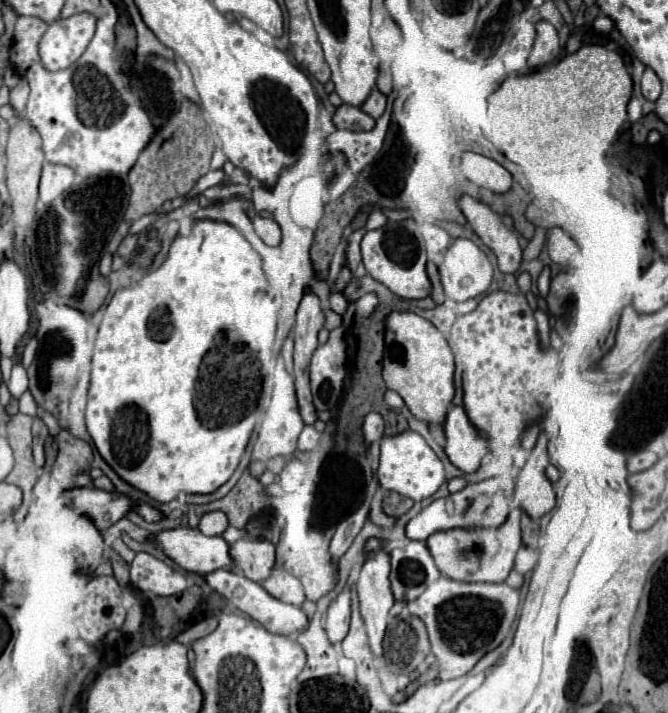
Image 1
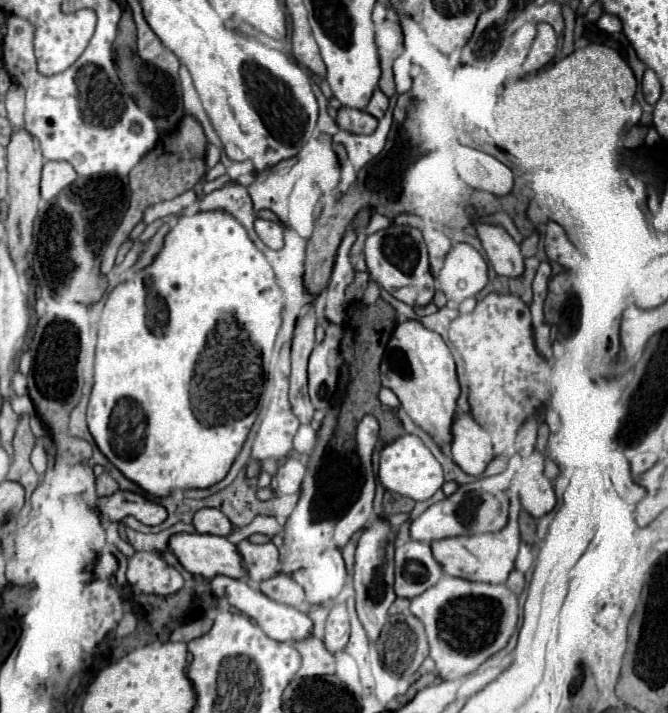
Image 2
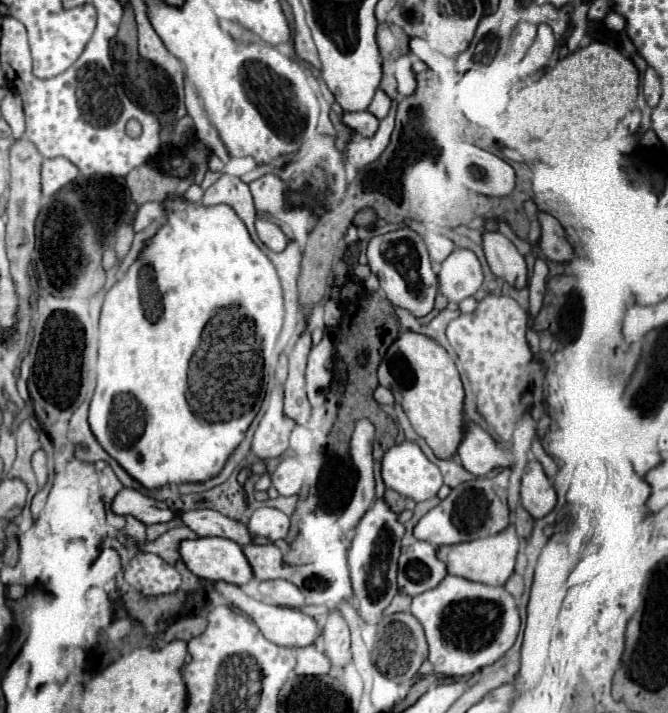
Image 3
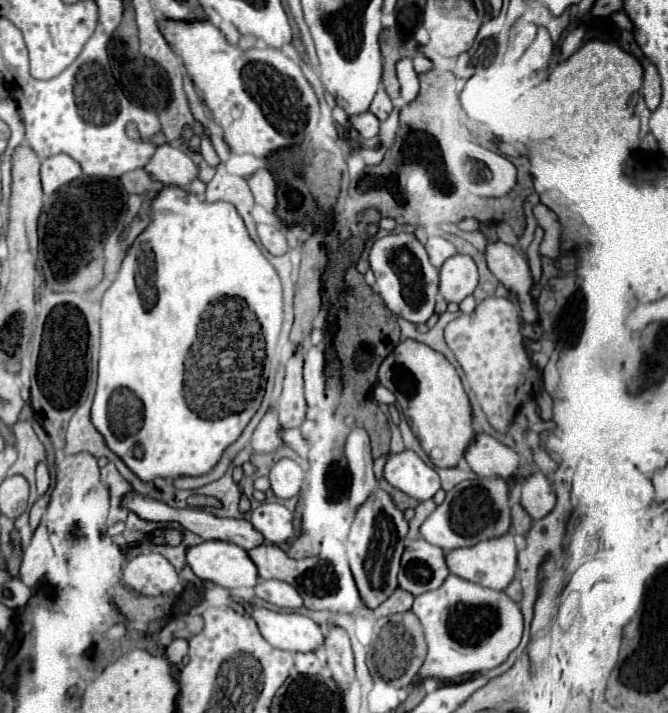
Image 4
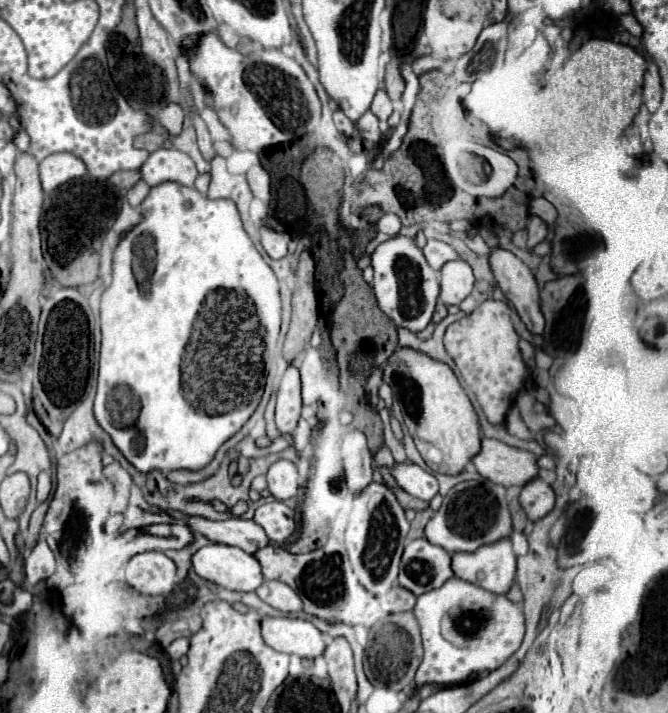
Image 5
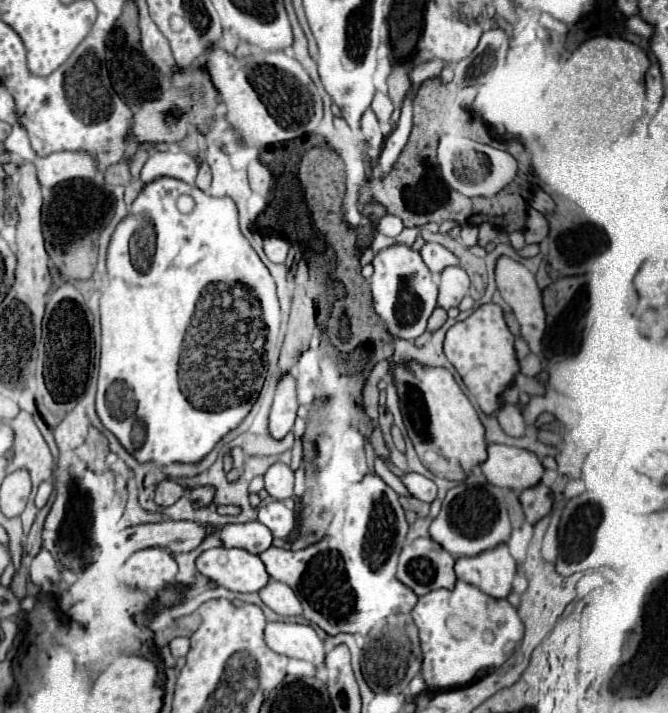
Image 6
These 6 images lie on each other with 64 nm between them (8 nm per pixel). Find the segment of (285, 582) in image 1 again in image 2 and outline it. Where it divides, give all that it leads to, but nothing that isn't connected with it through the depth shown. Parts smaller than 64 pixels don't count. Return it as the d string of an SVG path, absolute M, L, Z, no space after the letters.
M278 574L276 578L260 582L260 592L274 602L294 608L300 608L304 604L304 590L292 578L288 578L288 574Z

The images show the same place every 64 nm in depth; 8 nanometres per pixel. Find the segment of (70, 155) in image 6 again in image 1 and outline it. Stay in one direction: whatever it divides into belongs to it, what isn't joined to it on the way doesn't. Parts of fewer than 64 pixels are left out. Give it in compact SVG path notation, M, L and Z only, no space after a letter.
M44 164L40 178L40 200L52 202L64 190L68 190L74 182L74 170L64 164Z

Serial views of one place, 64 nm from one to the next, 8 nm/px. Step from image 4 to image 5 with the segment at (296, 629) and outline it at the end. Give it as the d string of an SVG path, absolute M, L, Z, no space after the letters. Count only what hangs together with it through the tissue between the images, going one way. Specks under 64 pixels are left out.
M270 618L262 620L264 642L284 654L296 654L300 658L318 658L324 654L324 640L320 630L300 618Z

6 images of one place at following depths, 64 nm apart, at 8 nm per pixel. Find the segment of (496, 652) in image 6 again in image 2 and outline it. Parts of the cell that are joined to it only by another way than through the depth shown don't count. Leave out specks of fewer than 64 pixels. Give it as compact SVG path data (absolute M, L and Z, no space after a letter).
M442 576L440 582L428 588L424 594L412 598L410 612L422 620L430 644L430 658L436 662L436 670L440 672L442 680L462 678L474 672L480 664L500 652L518 624L518 598L502 584L484 584L484 582L468 582L464 578Z

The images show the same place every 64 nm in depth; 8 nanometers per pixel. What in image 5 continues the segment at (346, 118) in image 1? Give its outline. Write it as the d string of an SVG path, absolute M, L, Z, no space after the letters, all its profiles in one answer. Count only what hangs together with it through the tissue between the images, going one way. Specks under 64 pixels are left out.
M370 110L356 122L356 128L360 130L360 134L362 134L368 142L380 144L382 134L380 134L380 128L378 128L378 118L376 118Z

